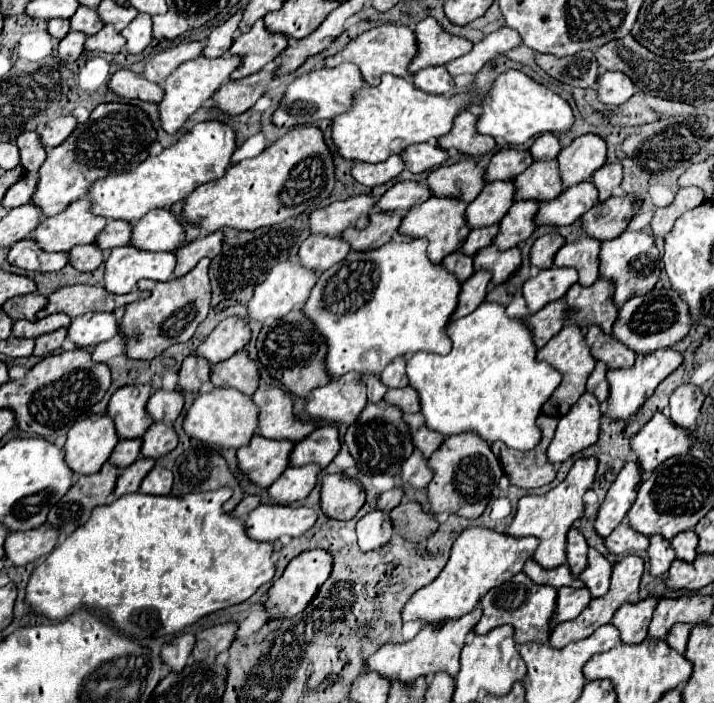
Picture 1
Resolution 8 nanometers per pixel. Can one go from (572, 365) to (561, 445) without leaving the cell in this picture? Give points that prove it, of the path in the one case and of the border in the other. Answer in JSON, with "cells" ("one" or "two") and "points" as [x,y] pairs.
{"cells":"two","points":[[559,419],[568,414],[570,408],[578,401],[578,398],[587,391]]}

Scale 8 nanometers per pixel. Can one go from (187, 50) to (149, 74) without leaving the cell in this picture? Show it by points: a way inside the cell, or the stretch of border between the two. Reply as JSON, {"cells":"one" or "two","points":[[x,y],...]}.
{"cells":"one","points":[[149,67]]}

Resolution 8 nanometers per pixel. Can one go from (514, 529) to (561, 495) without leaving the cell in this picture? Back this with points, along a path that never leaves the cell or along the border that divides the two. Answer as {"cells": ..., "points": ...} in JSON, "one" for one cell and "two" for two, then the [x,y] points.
{"cells":"one","points":[[517,529],[551,515]]}

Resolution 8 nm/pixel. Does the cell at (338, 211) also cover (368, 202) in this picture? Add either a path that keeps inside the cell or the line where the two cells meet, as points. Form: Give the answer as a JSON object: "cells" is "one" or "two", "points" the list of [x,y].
{"cells":"one","points":[[345,215]]}

